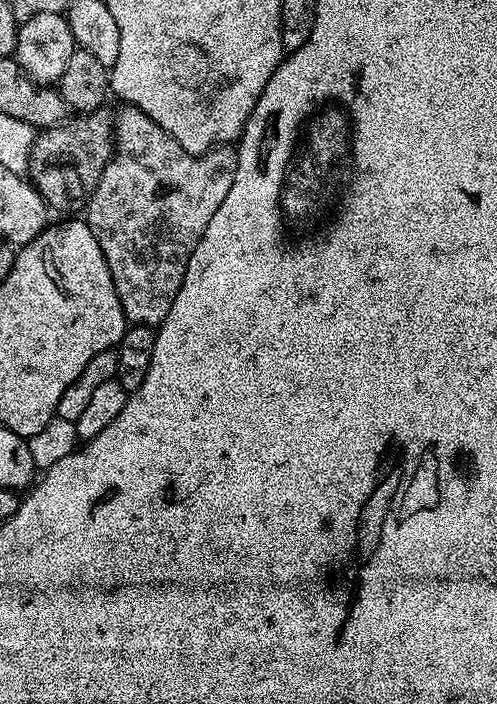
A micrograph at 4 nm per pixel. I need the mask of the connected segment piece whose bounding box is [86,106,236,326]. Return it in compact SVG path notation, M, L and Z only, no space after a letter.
M131 106L121 109L114 116L114 151L94 194L88 197L86 219L94 238L98 238L98 246L102 246L106 266L110 266L125 321L129 325L158 326L166 314L170 314L170 306L182 286L186 262L190 262L194 246L198 246L206 226L210 226L214 210L222 206L222 198L230 194L236 173L236 148L221 146L202 156L192 156L182 150L158 122L142 114L142 110Z

